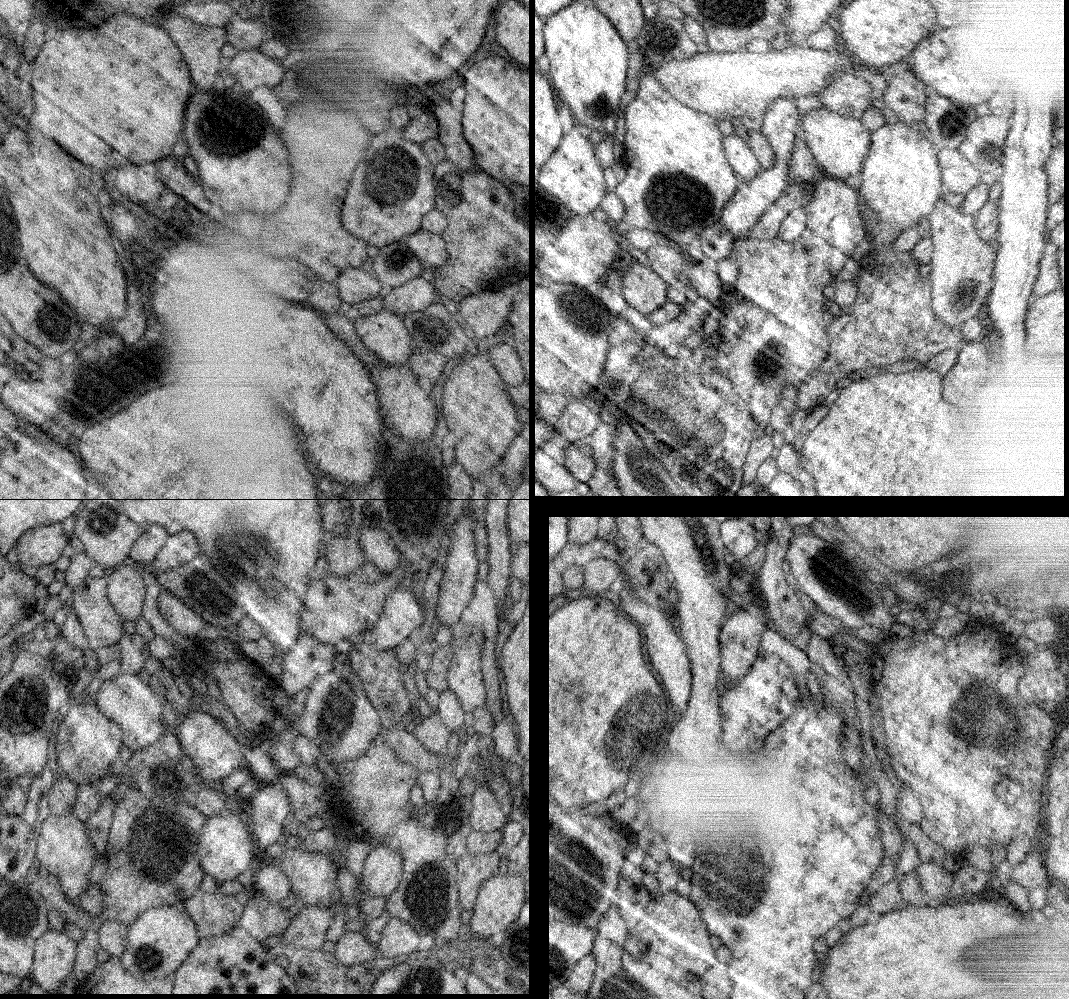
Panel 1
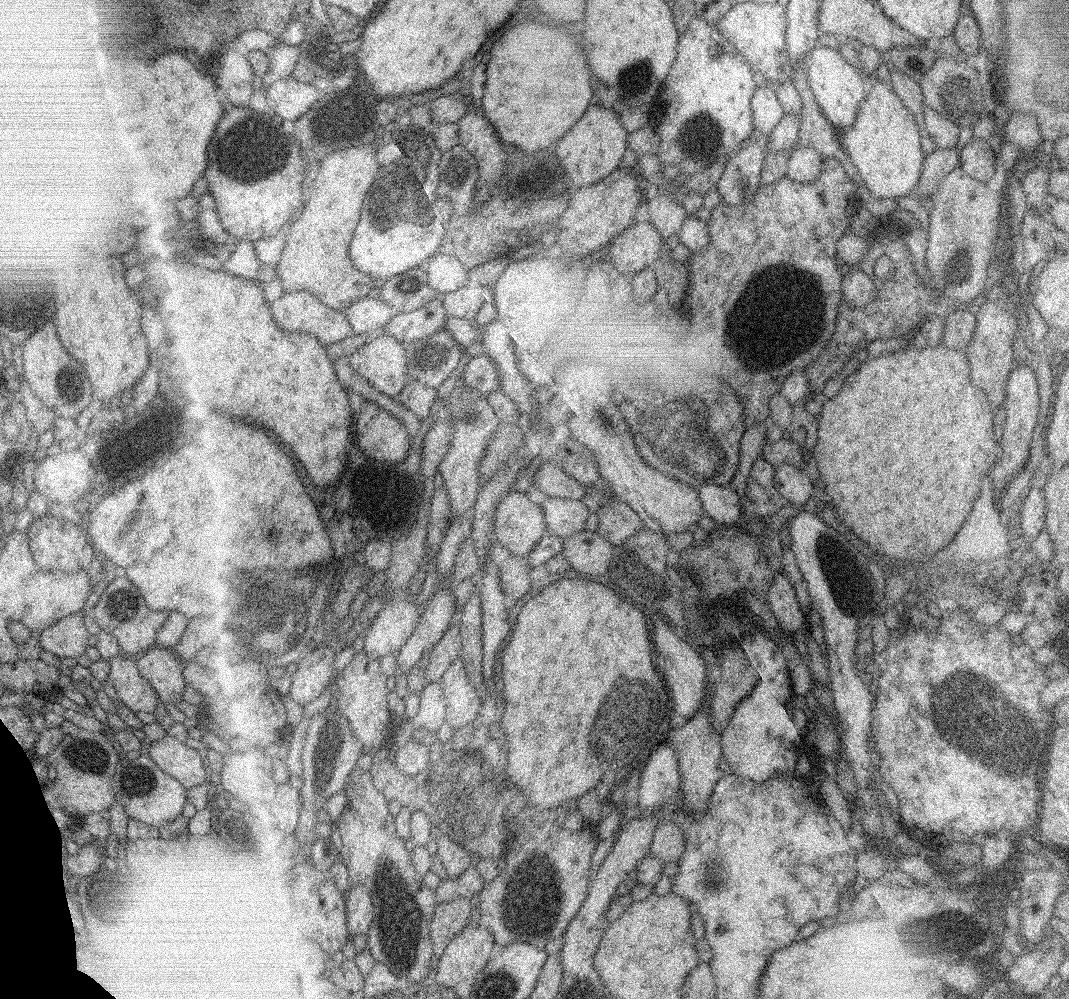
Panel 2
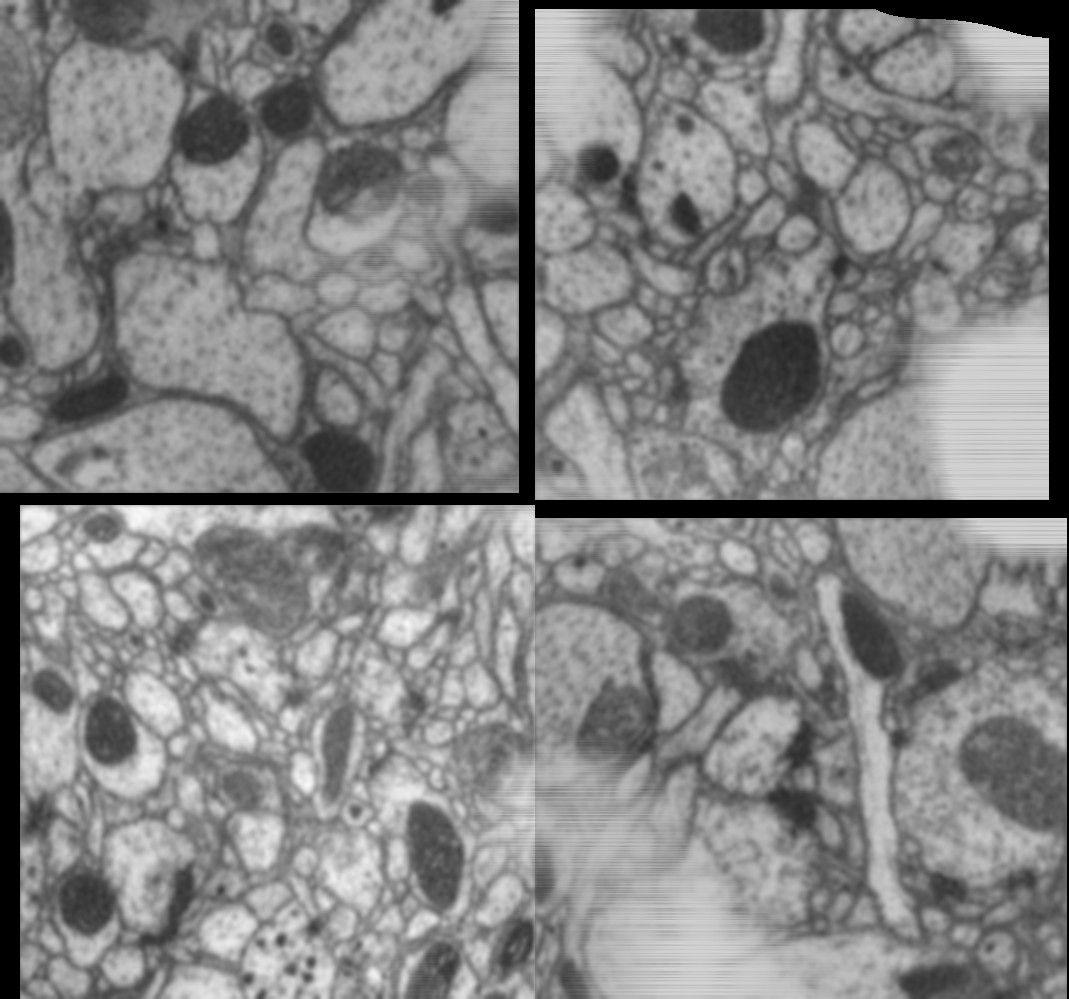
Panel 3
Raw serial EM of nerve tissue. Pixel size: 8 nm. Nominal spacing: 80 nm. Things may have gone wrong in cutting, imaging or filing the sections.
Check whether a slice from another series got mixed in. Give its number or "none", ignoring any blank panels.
none

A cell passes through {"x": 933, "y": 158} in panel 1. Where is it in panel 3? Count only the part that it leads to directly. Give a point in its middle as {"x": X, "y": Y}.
{"x": 873, "y": 214}

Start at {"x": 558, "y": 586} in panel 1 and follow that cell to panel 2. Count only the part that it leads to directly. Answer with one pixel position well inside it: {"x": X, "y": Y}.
{"x": 515, "y": 572}

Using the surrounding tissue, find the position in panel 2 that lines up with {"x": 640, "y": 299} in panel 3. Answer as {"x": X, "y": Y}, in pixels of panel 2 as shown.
{"x": 651, "y": 218}

